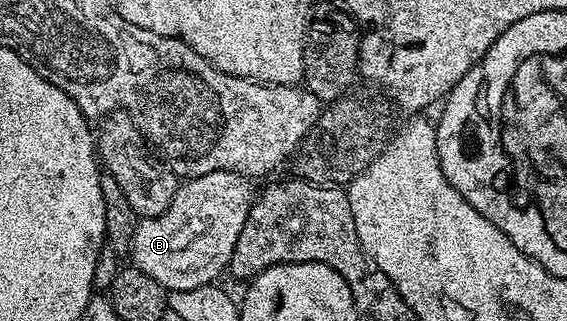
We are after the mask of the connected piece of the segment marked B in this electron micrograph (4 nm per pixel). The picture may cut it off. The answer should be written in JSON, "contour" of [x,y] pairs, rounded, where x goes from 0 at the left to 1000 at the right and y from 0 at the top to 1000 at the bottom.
{"contour":[[[377,533],[317,567],[291,664],[268,682],[247,679],[240,692],[238,723],[228,760],[229,829],[270,863],[270,875],[282,882],[296,913],[377,885],[384,872],[384,857],[406,835],[418,738],[425,738],[425,713],[439,676],[443,636],[450,629],[453,583],[443,570],[448,567],[437,548],[420,545],[409,533]]]}

